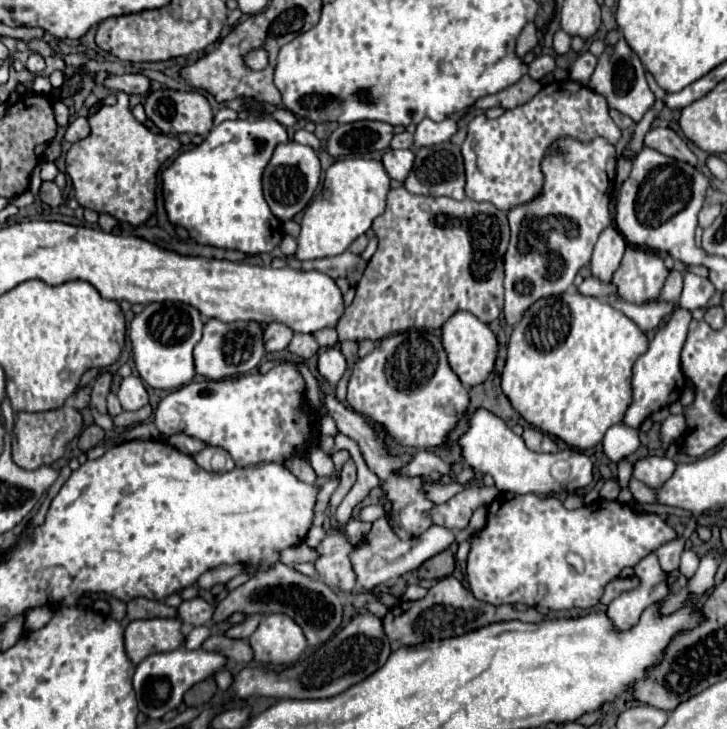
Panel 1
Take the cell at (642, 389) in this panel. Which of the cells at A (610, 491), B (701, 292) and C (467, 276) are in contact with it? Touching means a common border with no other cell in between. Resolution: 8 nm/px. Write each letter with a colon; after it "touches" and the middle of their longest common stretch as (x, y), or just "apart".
A: apart
B: touches (686, 309)
C: apart

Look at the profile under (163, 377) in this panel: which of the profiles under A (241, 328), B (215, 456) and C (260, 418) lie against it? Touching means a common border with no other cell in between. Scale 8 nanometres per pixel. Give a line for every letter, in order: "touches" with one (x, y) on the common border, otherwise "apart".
A: touches (195, 346)
B: apart
C: touches (179, 388)

